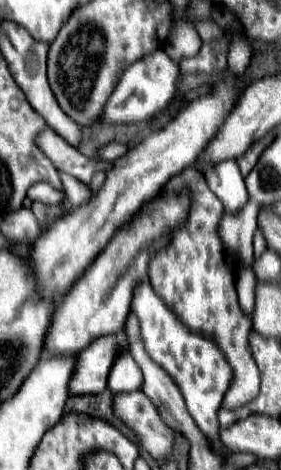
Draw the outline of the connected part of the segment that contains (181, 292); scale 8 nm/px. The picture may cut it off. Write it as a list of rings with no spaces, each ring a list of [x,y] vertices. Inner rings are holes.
[[[190,168],[182,170],[182,174],[174,176],[164,190],[178,190],[178,186],[190,186],[194,190],[194,206],[190,210],[188,224],[182,226],[178,232],[172,234],[172,242],[160,250],[150,260],[150,284],[154,292],[170,306],[170,310],[192,330],[206,338],[212,338],[222,352],[226,354],[230,366],[234,368],[234,380],[230,384],[228,394],[224,396],[224,408],[238,408],[250,402],[260,386],[258,368],[250,358],[250,350],[246,350],[246,338],[252,330],[250,318],[238,304],[236,286],[232,284],[232,268],[228,268],[228,254],[224,244],[218,238],[218,220],[224,214],[222,204],[214,198],[212,190],[208,188],[202,178],[192,178]],[[236,326],[236,332],[230,328]]]

